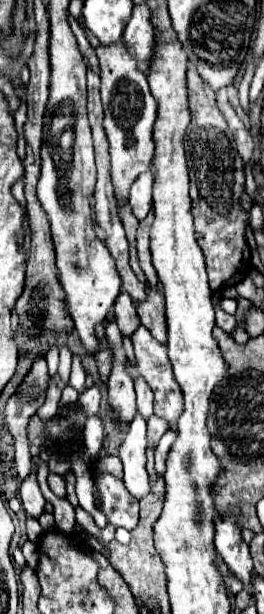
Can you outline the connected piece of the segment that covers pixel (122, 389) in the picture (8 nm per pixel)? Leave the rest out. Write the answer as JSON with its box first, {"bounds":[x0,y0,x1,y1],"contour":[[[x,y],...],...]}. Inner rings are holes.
{"bounds":[106,323,136,425],"contour":[[[108,323],[106,345],[112,351],[112,371],[108,377],[108,401],[116,411],[116,417],[128,425],[136,415],[136,393],[134,393],[134,383],[126,373],[128,357],[122,345],[122,337],[124,337],[122,331],[114,323]]]}

